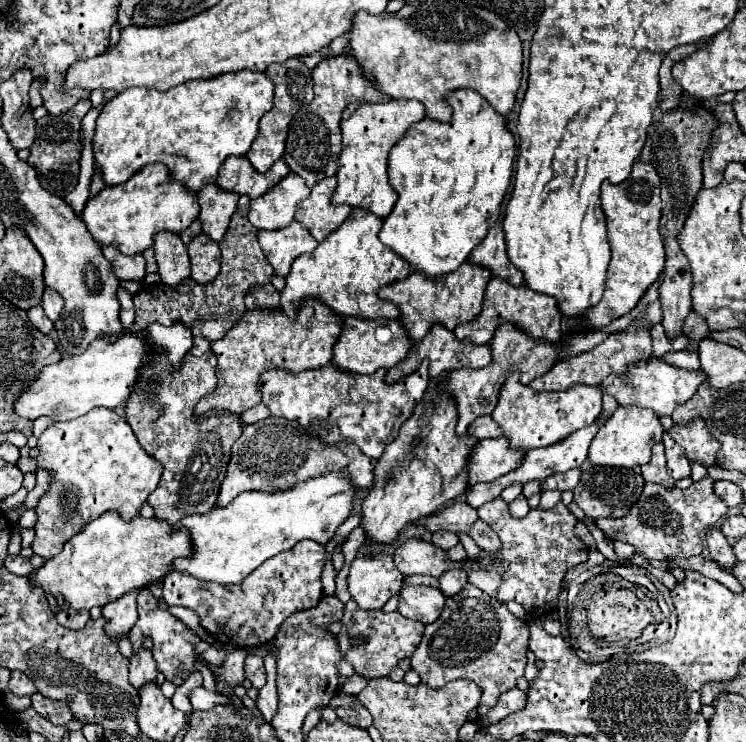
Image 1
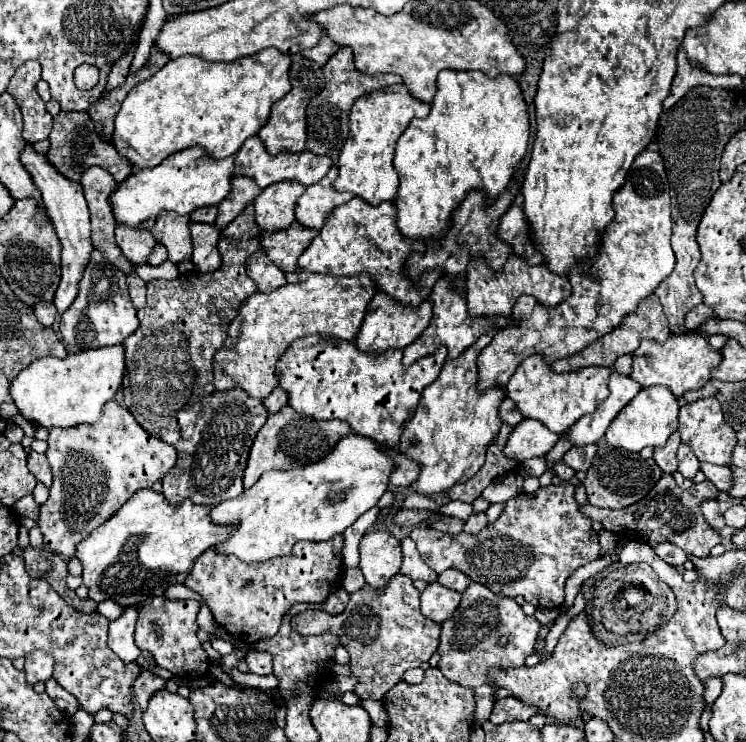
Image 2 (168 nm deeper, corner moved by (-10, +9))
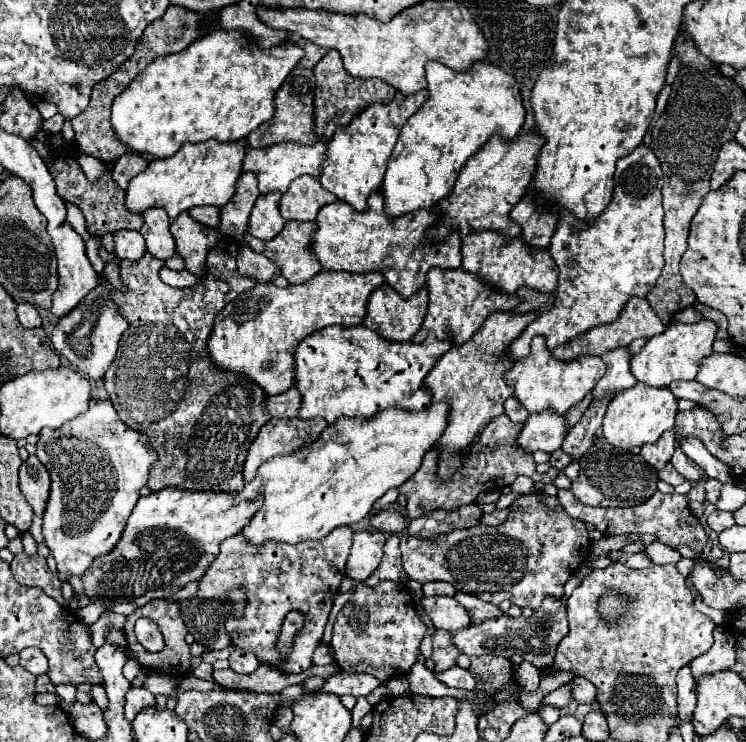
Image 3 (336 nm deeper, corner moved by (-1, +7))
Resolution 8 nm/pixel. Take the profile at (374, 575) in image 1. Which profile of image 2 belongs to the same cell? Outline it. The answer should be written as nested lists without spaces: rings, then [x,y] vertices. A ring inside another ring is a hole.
[[[387,531],[365,533],[359,543],[359,569],[371,587],[383,587],[387,579],[399,573],[401,545]]]

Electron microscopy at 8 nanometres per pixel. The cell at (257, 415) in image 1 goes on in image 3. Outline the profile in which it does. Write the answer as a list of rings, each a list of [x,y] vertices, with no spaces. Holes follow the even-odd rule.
[[[290,387],[280,395],[272,395],[266,401],[266,409],[272,417],[296,417],[300,409],[300,393],[298,389]]]

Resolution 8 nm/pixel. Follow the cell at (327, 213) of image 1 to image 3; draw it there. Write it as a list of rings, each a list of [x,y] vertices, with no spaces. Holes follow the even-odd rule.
[[[302,175],[292,181],[290,189],[282,195],[280,201],[280,213],[282,217],[296,219],[296,221],[314,221],[318,211],[328,205],[338,201],[338,197],[330,191],[326,191],[316,177]]]

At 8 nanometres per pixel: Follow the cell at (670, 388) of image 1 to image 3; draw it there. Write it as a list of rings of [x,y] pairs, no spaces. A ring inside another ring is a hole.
[[[702,319],[692,325],[674,321],[662,335],[648,339],[642,351],[630,359],[630,371],[638,381],[652,387],[668,387],[672,381],[678,381],[678,379],[690,381],[696,377],[700,361],[714,353],[712,343],[716,339],[716,331],[718,327],[708,319]]]

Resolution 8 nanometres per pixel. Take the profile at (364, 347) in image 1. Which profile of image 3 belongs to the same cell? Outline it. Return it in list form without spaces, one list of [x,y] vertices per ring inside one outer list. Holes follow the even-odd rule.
[[[382,285],[370,295],[362,325],[378,331],[378,335],[382,337],[390,335],[388,339],[392,341],[410,341],[424,321],[426,307],[428,307],[426,287],[422,287],[410,299],[402,299],[392,287]],[[376,313],[382,313],[380,319],[374,319]]]

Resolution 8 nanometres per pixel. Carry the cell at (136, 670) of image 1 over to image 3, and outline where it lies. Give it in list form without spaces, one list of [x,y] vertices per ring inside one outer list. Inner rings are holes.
[[[132,687],[126,693],[126,705],[124,705],[124,717],[126,721],[134,721],[136,713],[144,707],[150,707],[156,703],[156,697],[146,687]]]

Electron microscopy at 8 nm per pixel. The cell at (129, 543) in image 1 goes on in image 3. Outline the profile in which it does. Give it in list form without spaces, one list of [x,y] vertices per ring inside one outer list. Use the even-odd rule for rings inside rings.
[[[166,487],[158,493],[150,493],[146,497],[140,497],[126,529],[122,531],[122,537],[118,541],[118,547],[114,547],[110,553],[96,557],[82,575],[84,583],[84,595],[90,601],[96,601],[98,597],[110,597],[114,603],[134,603],[134,605],[146,605],[150,599],[170,597],[178,593],[186,583],[196,581],[202,577],[210,561],[218,555],[220,541],[236,535],[256,513],[256,509],[262,505],[262,497],[258,501],[242,501],[234,505],[234,495],[230,493],[212,493],[212,491],[180,491],[176,487]]]

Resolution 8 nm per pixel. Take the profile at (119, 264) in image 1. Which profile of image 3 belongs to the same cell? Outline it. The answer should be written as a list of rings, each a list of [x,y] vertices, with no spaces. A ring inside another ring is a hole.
[[[138,231],[114,233],[114,255],[118,259],[140,259],[146,253],[146,245]]]

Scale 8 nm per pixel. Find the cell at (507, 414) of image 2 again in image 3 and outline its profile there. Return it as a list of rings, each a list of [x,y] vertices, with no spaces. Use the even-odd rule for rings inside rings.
[[[510,397],[510,399],[504,403],[504,413],[506,413],[506,417],[510,417],[510,421],[514,421],[514,423],[524,423],[524,421],[528,419],[528,415],[530,415],[514,397]]]

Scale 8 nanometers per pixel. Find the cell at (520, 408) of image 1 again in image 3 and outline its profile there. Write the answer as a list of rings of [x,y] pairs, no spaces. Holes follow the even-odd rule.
[[[544,337],[532,339],[532,351],[528,357],[518,359],[510,371],[506,371],[504,381],[514,389],[514,397],[520,401],[520,405],[526,407],[528,413],[542,413],[546,409],[552,409],[558,415],[564,415],[570,407],[580,403],[602,379],[606,373],[606,365],[600,357],[582,355],[574,361],[556,361],[550,351],[546,349]]]

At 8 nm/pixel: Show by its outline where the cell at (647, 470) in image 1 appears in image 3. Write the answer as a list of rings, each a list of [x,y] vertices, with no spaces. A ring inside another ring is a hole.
[[[666,431],[662,433],[662,437],[652,443],[652,445],[642,445],[642,457],[654,467],[654,469],[662,469],[670,457],[674,455],[674,449],[676,449],[676,441],[674,441],[674,433],[672,431]]]

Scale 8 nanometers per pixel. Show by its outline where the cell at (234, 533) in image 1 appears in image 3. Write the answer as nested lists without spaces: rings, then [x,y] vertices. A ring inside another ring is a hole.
[[[434,403],[422,413],[386,409],[372,419],[340,419],[334,425],[328,425],[322,437],[308,449],[292,455],[272,457],[260,465],[254,481],[246,483],[236,495],[236,501],[256,501],[258,495],[264,495],[262,507],[240,531],[240,535],[246,539],[246,543],[256,547],[262,547],[266,541],[284,541],[296,545],[310,539],[324,539],[340,525],[362,521],[370,513],[376,499],[380,499],[388,489],[400,487],[408,477],[414,475],[414,471],[418,471],[424,453],[432,449],[446,429],[446,411],[448,407],[444,403]]]

